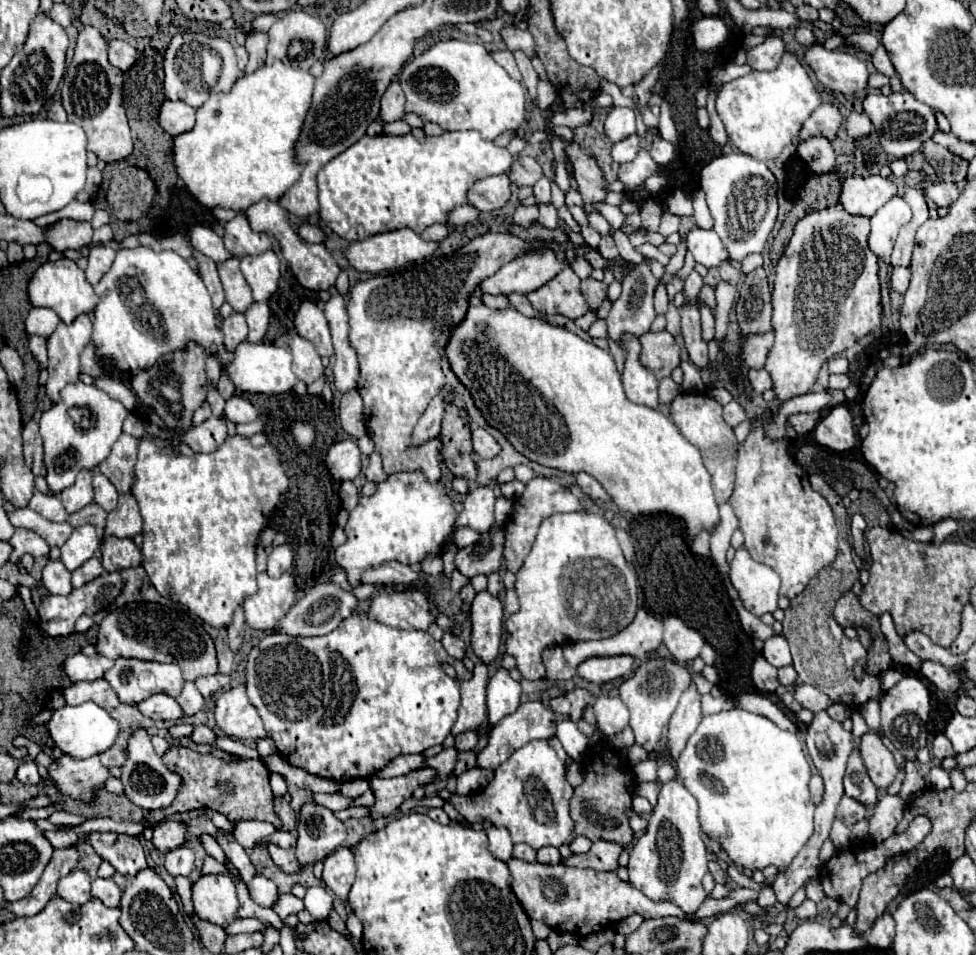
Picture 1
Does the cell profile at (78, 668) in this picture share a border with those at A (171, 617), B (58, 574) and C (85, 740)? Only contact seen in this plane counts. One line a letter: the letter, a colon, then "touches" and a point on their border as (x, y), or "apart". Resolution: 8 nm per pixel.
A: touches (105, 656)
B: apart
C: apart

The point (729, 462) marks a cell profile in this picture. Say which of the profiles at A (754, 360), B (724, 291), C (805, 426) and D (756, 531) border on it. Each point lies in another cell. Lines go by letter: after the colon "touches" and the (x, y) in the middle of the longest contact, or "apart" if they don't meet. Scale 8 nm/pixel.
A: apart
B: apart
C: apart
D: touches (734, 472)

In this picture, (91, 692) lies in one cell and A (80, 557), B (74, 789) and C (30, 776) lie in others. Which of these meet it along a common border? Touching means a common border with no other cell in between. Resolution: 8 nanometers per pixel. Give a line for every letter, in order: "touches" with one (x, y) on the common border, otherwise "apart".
A: apart
B: apart
C: apart

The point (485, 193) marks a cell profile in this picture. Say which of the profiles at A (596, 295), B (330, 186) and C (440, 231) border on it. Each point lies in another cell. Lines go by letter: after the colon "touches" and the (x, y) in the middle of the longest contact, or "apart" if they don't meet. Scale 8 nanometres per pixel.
A: apart
B: touches (479, 180)
C: apart

